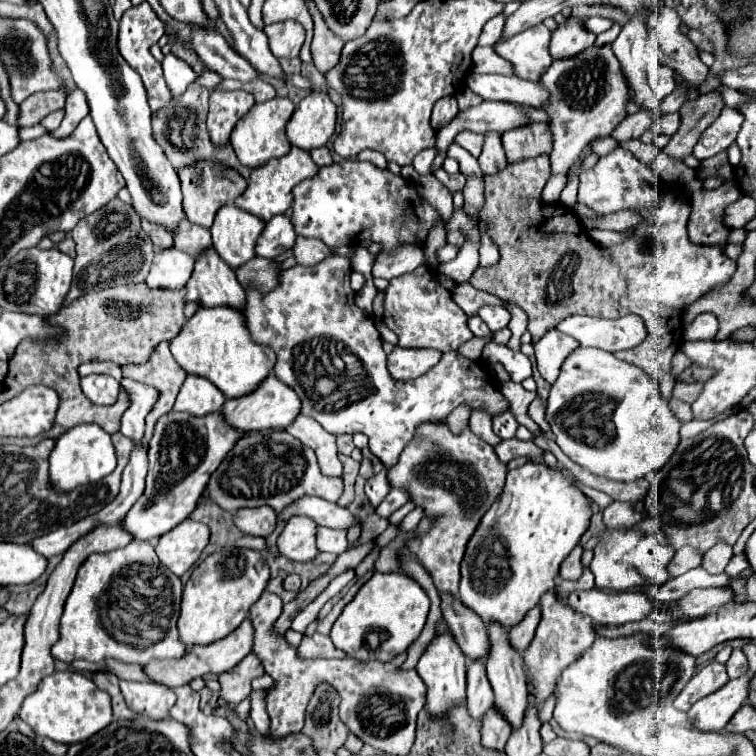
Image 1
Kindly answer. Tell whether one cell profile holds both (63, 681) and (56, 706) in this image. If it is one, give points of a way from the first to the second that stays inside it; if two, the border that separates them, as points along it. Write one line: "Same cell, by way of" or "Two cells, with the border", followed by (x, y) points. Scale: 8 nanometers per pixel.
Same cell, by way of (63, 694)

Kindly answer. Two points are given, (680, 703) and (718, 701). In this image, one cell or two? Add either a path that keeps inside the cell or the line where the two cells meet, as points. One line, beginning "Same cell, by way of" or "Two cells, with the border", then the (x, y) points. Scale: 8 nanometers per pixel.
Two cells, with the border (687, 712), (695, 705), (695, 702), (704, 698), (704, 695), (716, 692), (719, 688), (725, 686), (730, 679)

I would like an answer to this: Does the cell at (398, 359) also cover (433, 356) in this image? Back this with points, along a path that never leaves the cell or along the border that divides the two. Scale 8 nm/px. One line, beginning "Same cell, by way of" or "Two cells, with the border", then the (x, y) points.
Same cell, by way of (416, 369)

